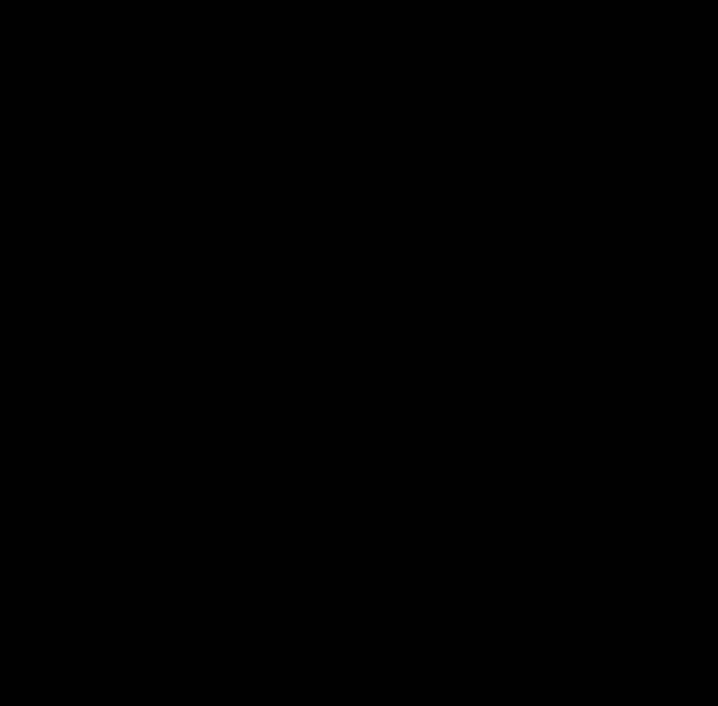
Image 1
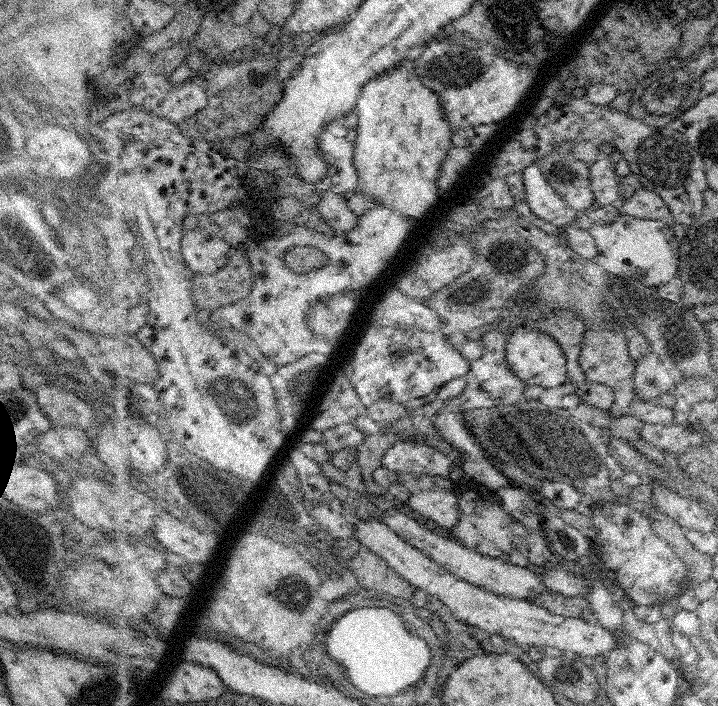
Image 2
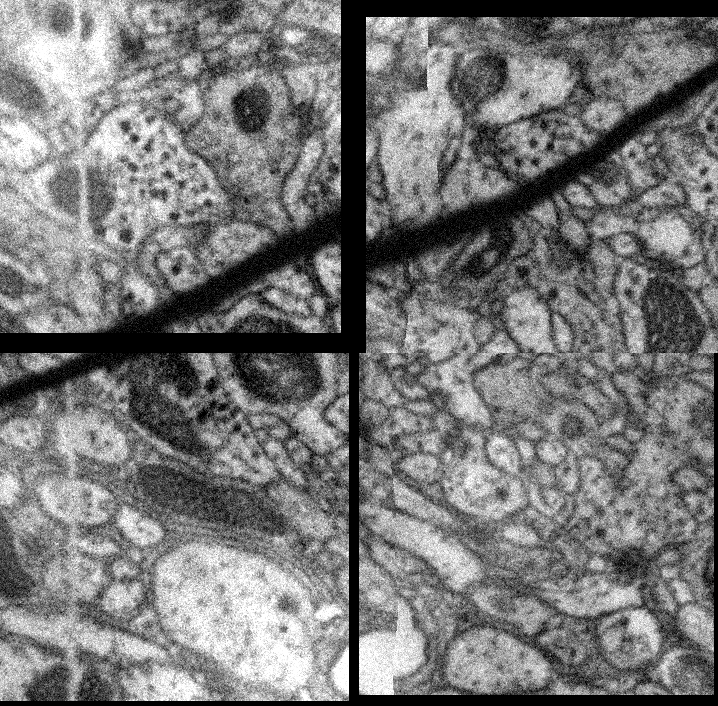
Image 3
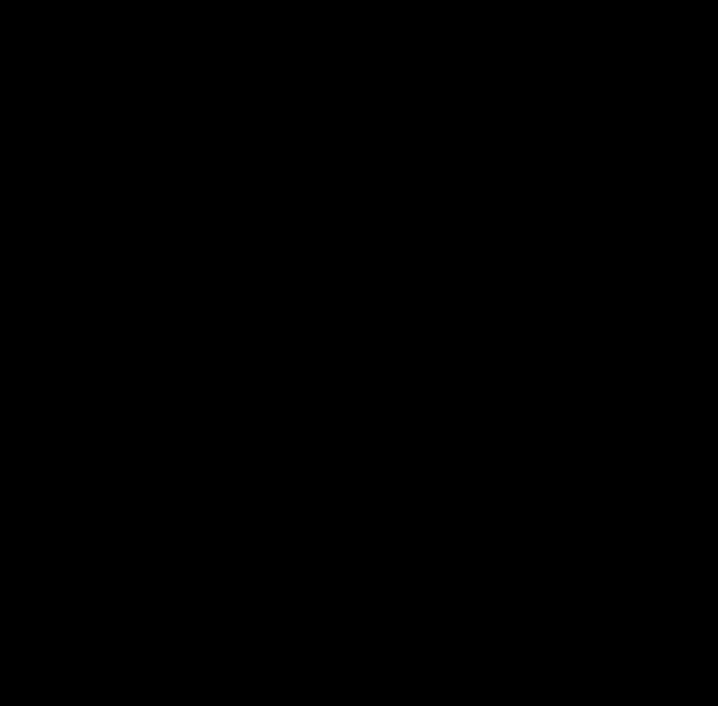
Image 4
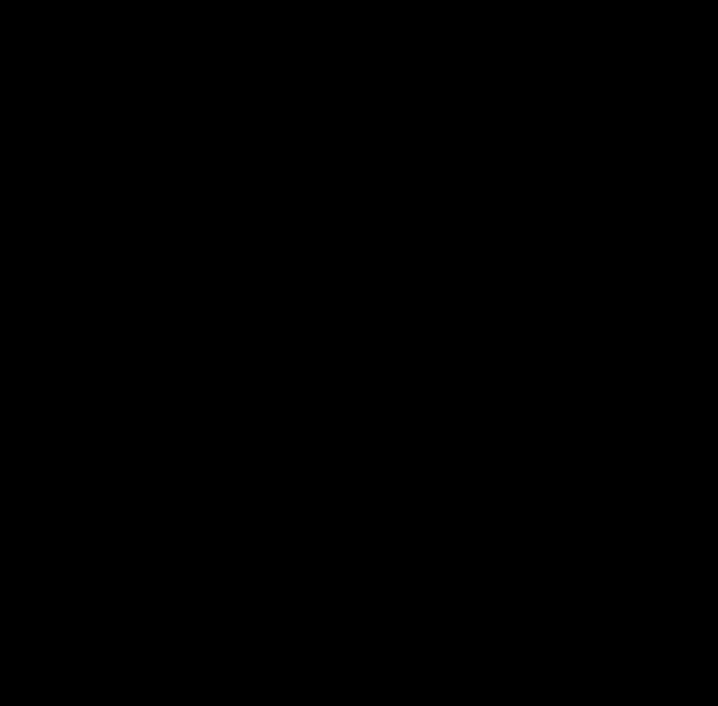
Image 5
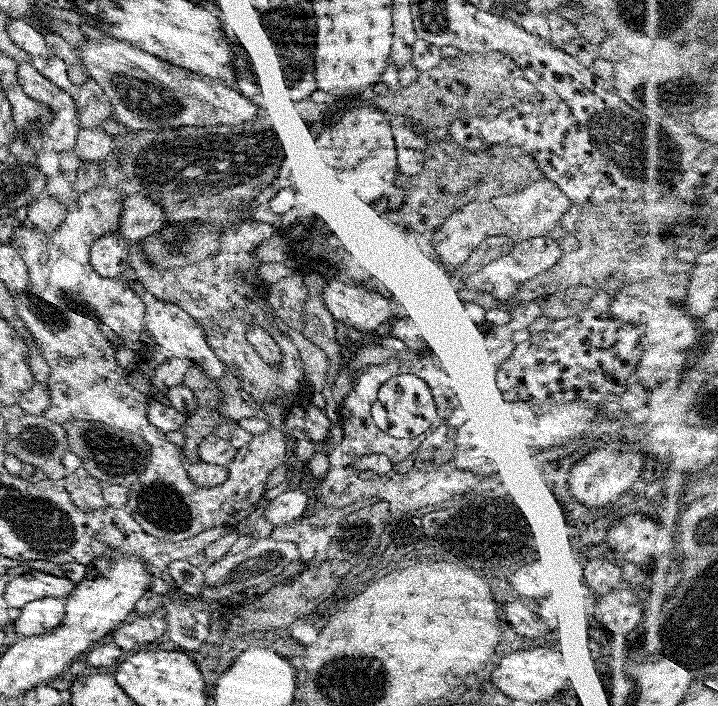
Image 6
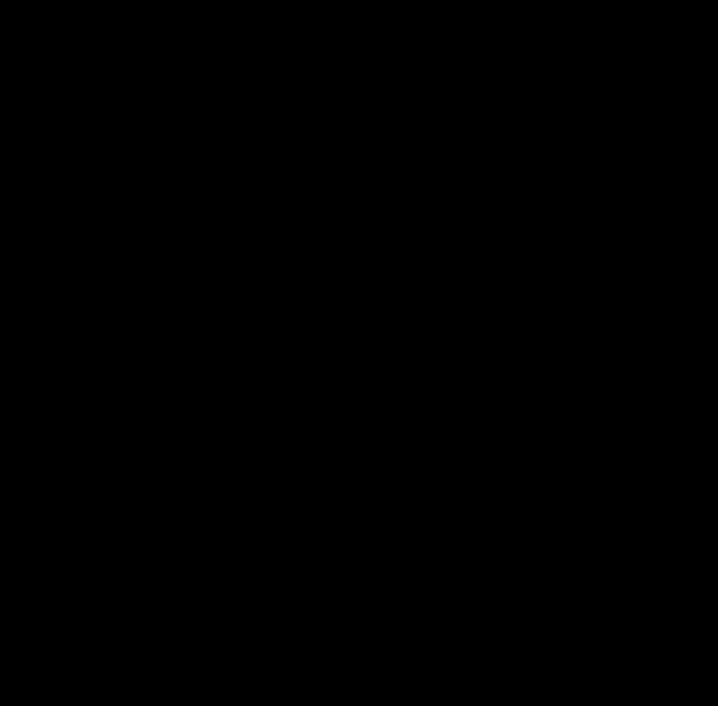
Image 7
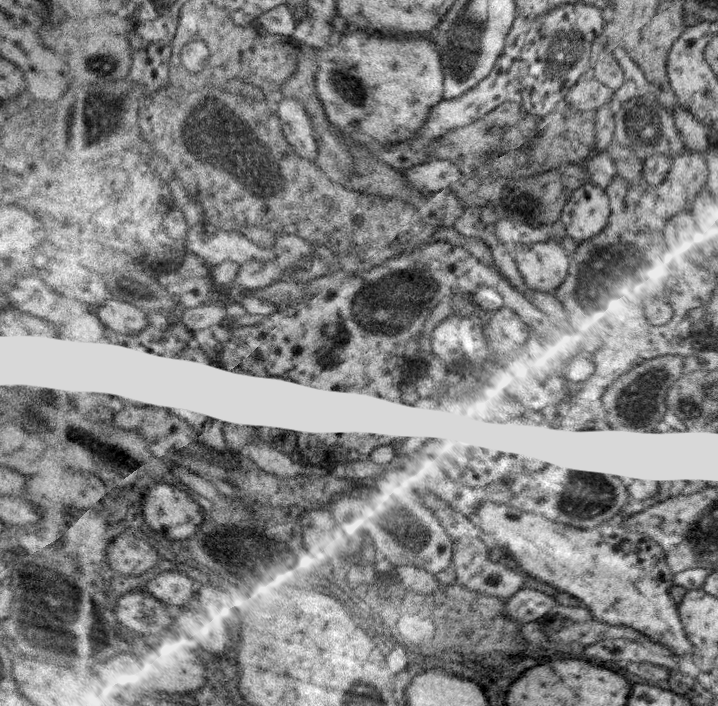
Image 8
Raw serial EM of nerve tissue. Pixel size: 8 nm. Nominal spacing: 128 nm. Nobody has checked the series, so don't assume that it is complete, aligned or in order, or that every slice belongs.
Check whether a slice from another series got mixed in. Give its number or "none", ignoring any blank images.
none

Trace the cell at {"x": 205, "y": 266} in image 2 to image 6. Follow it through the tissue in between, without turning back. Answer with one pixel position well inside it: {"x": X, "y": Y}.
{"x": 500, "y": 277}

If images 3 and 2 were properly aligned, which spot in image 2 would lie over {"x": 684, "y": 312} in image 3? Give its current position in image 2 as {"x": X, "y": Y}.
{"x": 696, "y": 331}

